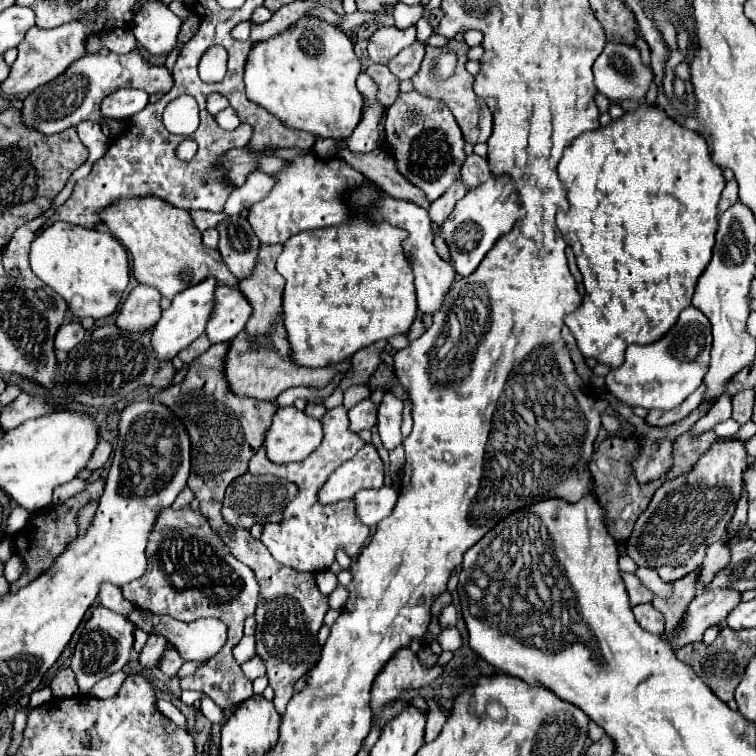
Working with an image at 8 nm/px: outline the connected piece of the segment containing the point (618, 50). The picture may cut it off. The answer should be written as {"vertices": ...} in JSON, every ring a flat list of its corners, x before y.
{"vertices":[[607,42,601,56,593,64,593,74,595,74,595,88,615,104,621,100,645,100,645,94,653,80,653,72,649,66,641,62,639,50,635,46,615,42]]}

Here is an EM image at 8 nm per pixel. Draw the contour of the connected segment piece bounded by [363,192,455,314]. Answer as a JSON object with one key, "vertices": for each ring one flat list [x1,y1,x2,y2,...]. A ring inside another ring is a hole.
{"vertices":[[381,192,379,196,381,198,375,198,373,204,367,206,363,212,365,212,367,218,373,218,375,222,389,222,391,226,397,226,397,228,401,228,401,230,407,232,407,238,403,240,403,250,405,250,405,256,409,258,411,270,415,274,417,304,419,304,421,312,433,314,441,306,443,296,445,296,445,292,449,290,449,286,453,282,455,270,453,270,453,266,449,262,443,262,439,258,439,254,435,252,433,234,431,234,431,218,429,218,429,214,427,214,425,208,415,206,413,202,407,202,407,200,391,198,385,192]]}

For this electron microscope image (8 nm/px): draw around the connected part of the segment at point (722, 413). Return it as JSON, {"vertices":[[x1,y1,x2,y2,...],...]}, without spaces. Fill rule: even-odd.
{"vertices":[[725,394,725,396,721,396,721,398,715,402,715,406,713,406,701,420,697,420,697,422,693,424,693,428,689,430,689,434,691,434,691,436,701,436,703,432,713,430,715,424,725,422,727,418,731,418,731,396]]}

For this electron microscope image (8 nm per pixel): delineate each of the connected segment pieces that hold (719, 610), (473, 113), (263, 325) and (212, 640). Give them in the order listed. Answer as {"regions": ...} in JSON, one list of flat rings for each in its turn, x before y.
{"regions":[[[715,588,695,596,693,602,689,604,689,612,681,628,671,638,671,646,679,648,691,642,701,642,703,632,711,626,723,626,727,614,739,602,741,602,741,592,737,592,735,588]],[[449,40,449,46,447,46,447,48,457,50,457,52,463,56,463,66,457,66,455,76,449,78,447,82,433,82,433,80,429,78,427,70,429,70,429,66,431,66,431,62,433,62,433,54,439,54,439,52,443,52,443,50,437,50,437,48,433,48,433,46,427,46,427,48,425,48,425,58,423,58,423,62,421,62,421,68,419,68,419,72,413,76,413,86,415,86,415,90,419,90,419,92,423,92,423,94,431,94,431,96,435,96,435,98,443,98,443,100,447,102,451,114,455,116,455,120,457,120,457,124,459,124,459,128,461,128,461,132,463,132,465,142,477,144,477,142,481,142,481,116,483,116,483,104,481,104,481,100,477,98,477,94,473,92,473,82,475,82,475,78,465,70,465,62,469,60,469,58,467,58,469,46,467,46,465,42]],[[261,244,253,274,239,283,239,288,243,288,245,298,249,298,251,306,253,306,253,316,247,322,247,328,245,328,245,332,247,332,247,336,249,336,251,342,259,340,263,334,267,336,271,332,271,326,275,324,275,320,283,314,285,278,275,270,275,260,279,258,281,250,283,250,283,244]],[[135,608,133,614,129,616,129,620,135,622,135,626,139,626,145,632,163,634,169,640,169,644,175,646,185,660,209,660,209,658,213,658,221,650,227,638,227,628,223,626,223,622,217,622,217,618,201,618,201,620,187,624,187,622,179,622,173,618,159,618,159,616,147,614,145,610]]]}

